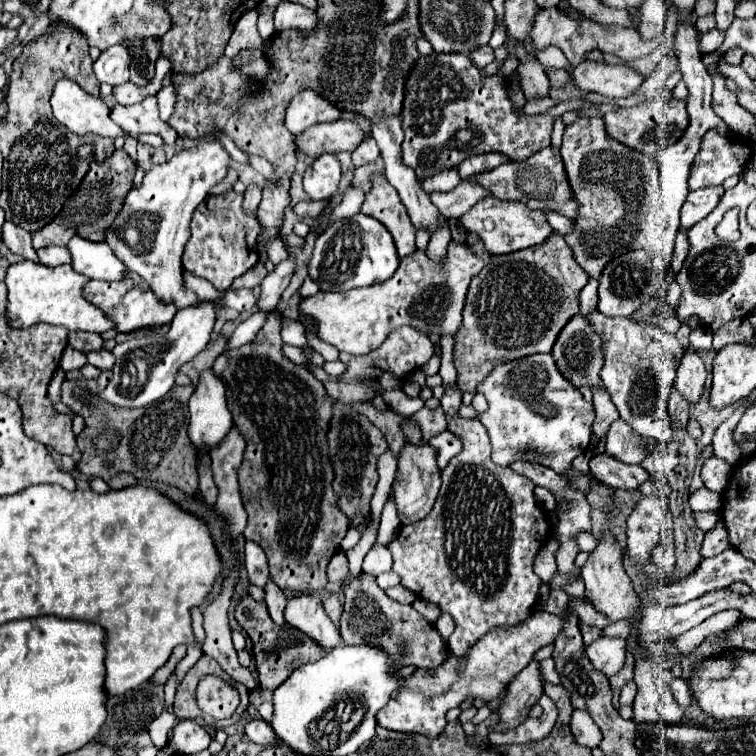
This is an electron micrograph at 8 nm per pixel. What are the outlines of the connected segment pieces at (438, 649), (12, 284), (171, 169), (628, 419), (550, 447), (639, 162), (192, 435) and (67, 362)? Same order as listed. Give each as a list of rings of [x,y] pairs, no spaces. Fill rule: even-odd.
[[[360,574],[344,586],[344,610],[340,616],[340,636],[344,644],[374,644],[384,646],[388,652],[392,668],[400,672],[406,666],[432,670],[446,660],[446,642],[438,630],[428,624],[410,604],[404,606],[386,596],[386,592],[376,584],[370,574]]]
[[[16,262],[6,270],[6,286],[8,286],[8,304],[6,304],[6,320],[14,330],[30,328],[32,324],[44,322],[54,326],[66,326],[68,330],[82,332],[106,332],[112,328],[112,322],[102,314],[100,308],[92,306],[84,300],[82,288],[88,282],[86,276],[80,276],[70,264],[64,266],[44,266],[36,262]]]
[[[218,140],[200,142],[178,152],[172,160],[146,172],[144,184],[130,190],[122,212],[106,232],[106,244],[128,270],[144,278],[156,298],[164,304],[174,304],[176,310],[200,304],[200,298],[184,286],[182,252],[190,238],[190,220],[196,206],[208,196],[210,188],[226,176],[228,162],[230,154]]]
[[[592,310],[586,318],[588,322],[592,322],[592,328],[596,328],[596,334],[602,338],[604,368],[600,370],[600,378],[610,392],[612,402],[620,412],[620,418],[640,436],[654,438],[656,442],[670,442],[672,436],[666,436],[668,428],[666,432],[656,432],[654,436],[654,418],[666,414],[676,368],[684,354],[684,348],[680,346],[676,336],[662,334],[660,328],[636,324],[630,318],[610,318],[598,310]]]
[[[532,354],[496,366],[478,386],[478,392],[482,392],[490,404],[490,408],[480,414],[480,422],[490,434],[492,460],[500,466],[526,460],[548,466],[564,476],[572,460],[580,456],[592,440],[594,404],[586,402],[582,392],[560,376],[552,354]]]
[[[578,118],[564,128],[562,160],[574,198],[578,200],[578,216],[574,230],[564,236],[572,248],[576,262],[594,280],[600,278],[604,266],[630,250],[646,246],[646,230],[642,226],[646,202],[652,202],[654,190],[650,186],[652,162],[646,154],[636,152],[606,136],[602,118]]]
[[[212,370],[202,372],[200,384],[196,386],[196,392],[190,398],[190,424],[188,424],[188,438],[196,452],[196,466],[200,464],[202,454],[210,454],[230,432],[232,428],[232,414],[226,404],[226,388],[220,378],[212,374]]]
[[[68,346],[62,354],[62,360],[60,360],[60,368],[64,372],[70,372],[70,370],[76,370],[76,368],[82,368],[86,364],[86,354],[84,352],[78,352],[74,350],[72,346]]]

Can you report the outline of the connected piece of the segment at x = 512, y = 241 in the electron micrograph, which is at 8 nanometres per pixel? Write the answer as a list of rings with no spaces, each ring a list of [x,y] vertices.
[[[486,198],[480,200],[476,206],[470,208],[460,218],[460,224],[466,228],[466,232],[474,232],[480,236],[482,244],[490,254],[510,254],[524,248],[540,246],[548,236],[552,236],[552,226],[546,222],[546,216],[536,210],[528,210],[526,204],[520,202],[506,202],[498,198]]]

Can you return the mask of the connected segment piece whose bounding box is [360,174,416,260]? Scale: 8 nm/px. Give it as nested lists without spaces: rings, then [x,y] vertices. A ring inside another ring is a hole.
[[[372,174],[372,190],[366,194],[366,200],[362,204],[362,214],[376,218],[386,226],[386,230],[392,234],[398,258],[402,260],[408,256],[408,252],[416,250],[416,230],[408,220],[406,208],[392,184],[384,180],[380,174]]]

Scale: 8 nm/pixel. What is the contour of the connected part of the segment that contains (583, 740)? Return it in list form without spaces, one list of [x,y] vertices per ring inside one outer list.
[[[574,710],[572,720],[570,720],[570,728],[572,728],[572,734],[580,746],[596,748],[602,740],[600,728],[594,724],[594,720],[590,718],[590,714],[586,710]]]

